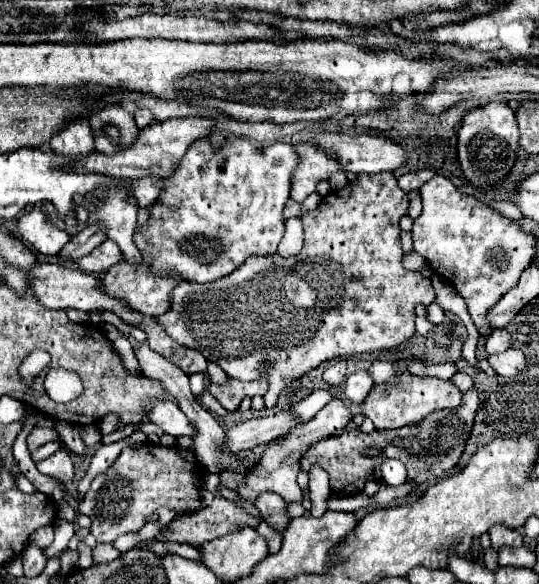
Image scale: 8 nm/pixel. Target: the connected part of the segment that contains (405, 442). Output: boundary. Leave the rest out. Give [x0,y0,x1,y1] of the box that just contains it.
[299,388,479,496]

